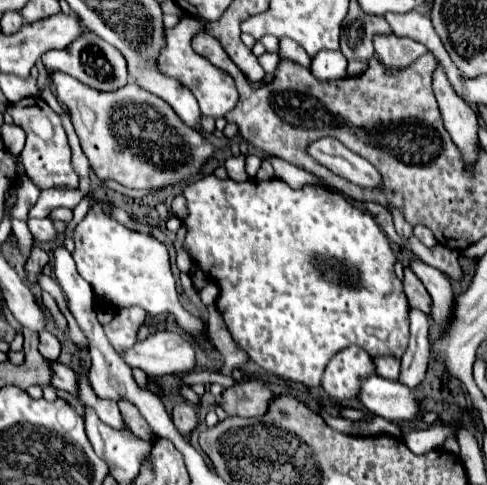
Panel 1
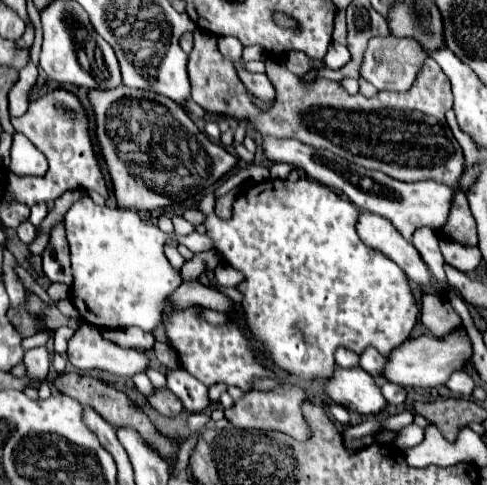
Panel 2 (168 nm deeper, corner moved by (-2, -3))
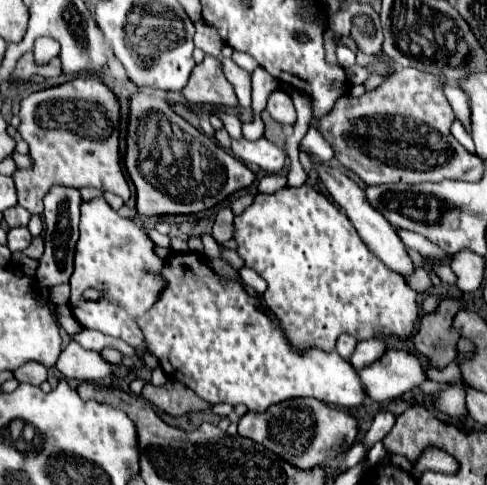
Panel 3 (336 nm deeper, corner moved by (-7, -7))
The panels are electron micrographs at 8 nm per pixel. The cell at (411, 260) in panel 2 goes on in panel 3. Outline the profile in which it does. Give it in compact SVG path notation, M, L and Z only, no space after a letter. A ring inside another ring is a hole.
M316 163L316 171L318 171L320 181L322 181L324 187L328 189L328 195L344 209L344 213L348 215L348 219L352 221L352 225L356 227L356 231L358 231L358 235L364 239L364 243L366 243L392 271L396 271L396 273L400 273L400 275L412 273L412 271L414 271L414 265L412 265L412 259L410 259L408 253L406 253L404 243L402 243L400 237L396 235L394 227L384 219L384 215L380 215L380 211L376 211L376 209L368 203L368 199L366 199L366 195L364 195L364 189L360 189L350 177L346 177L346 175L340 173L338 169L330 169L330 167L326 167L326 165Z

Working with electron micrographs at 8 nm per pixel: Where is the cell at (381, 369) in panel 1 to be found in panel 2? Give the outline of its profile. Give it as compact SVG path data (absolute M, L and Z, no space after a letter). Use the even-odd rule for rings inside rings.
M367 347L367 349L363 351L363 355L361 355L361 363L359 363L359 365L361 365L361 369L365 369L369 375L381 379L379 371L383 371L383 359L387 359L387 357L383 357L377 349Z

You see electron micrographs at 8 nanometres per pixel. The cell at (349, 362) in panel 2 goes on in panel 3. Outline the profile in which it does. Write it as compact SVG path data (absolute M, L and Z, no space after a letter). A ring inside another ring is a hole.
M340 335L338 343L336 343L336 351L338 351L344 359L348 359L348 357L352 355L352 351L354 351L356 343L358 343L358 339L356 339L356 337L352 337L352 335Z

